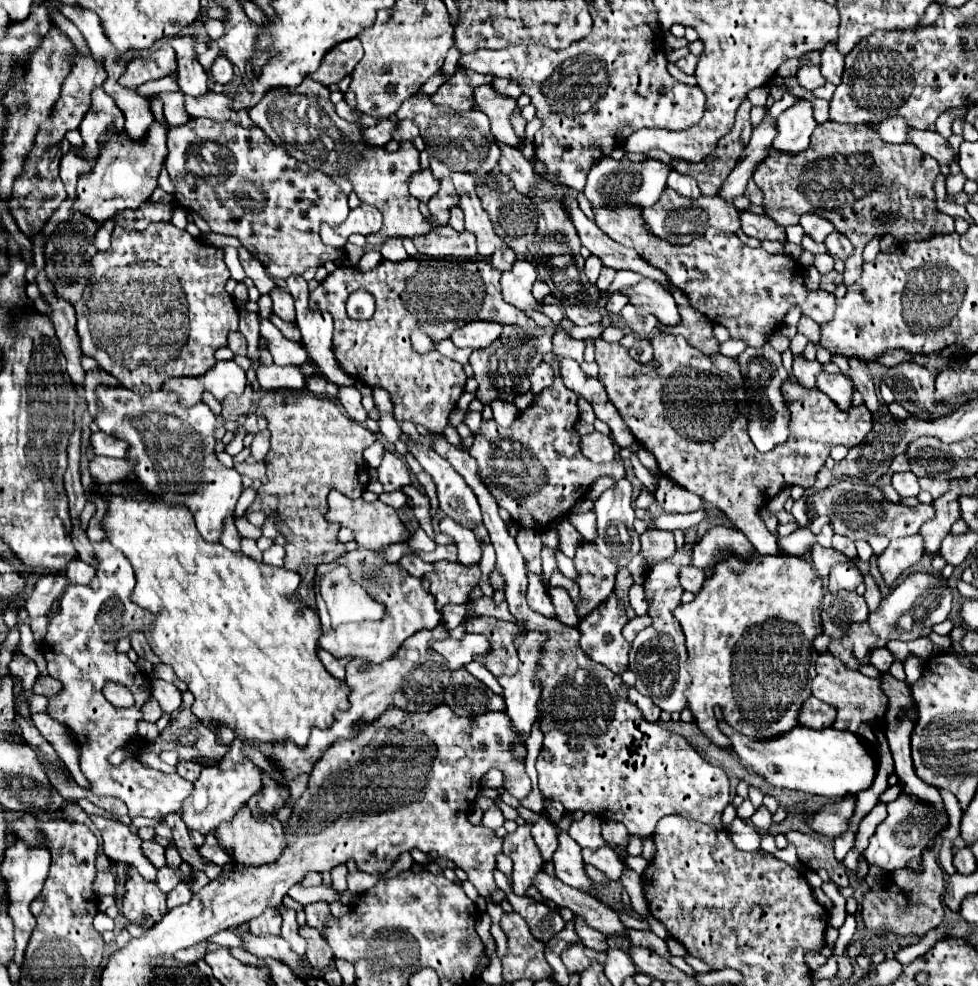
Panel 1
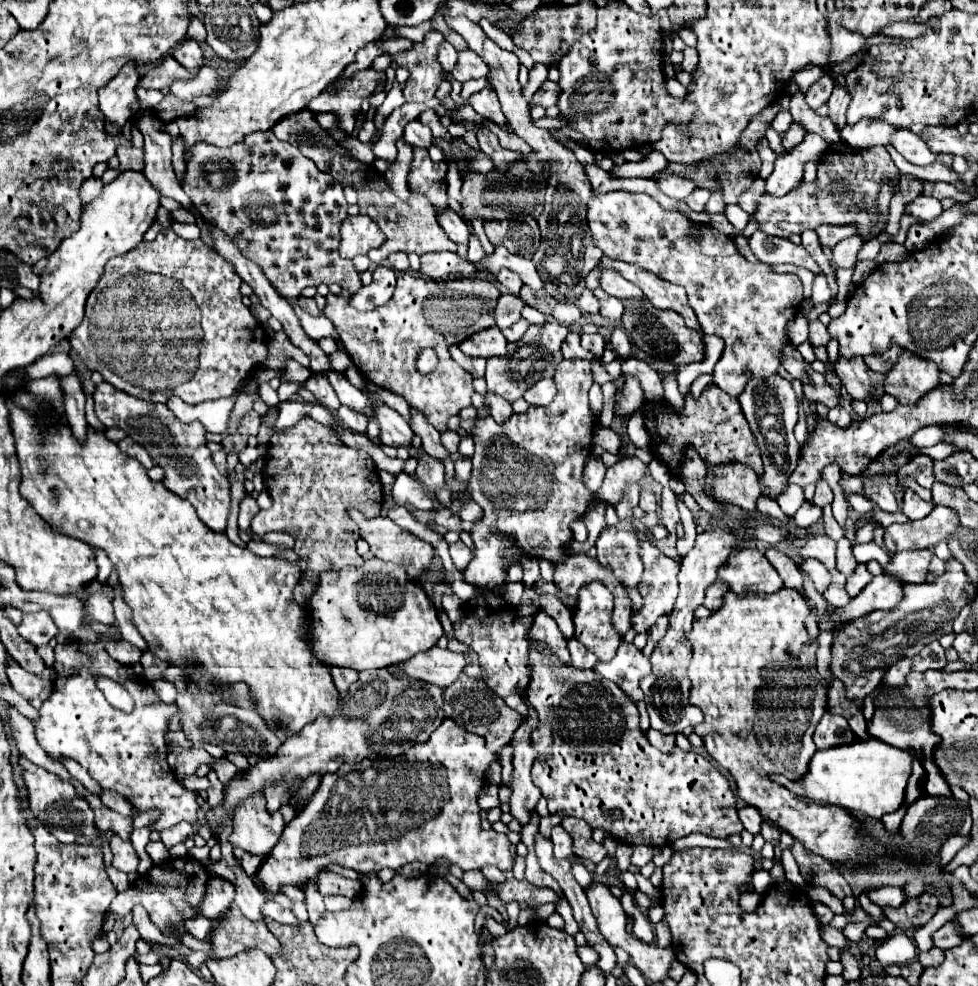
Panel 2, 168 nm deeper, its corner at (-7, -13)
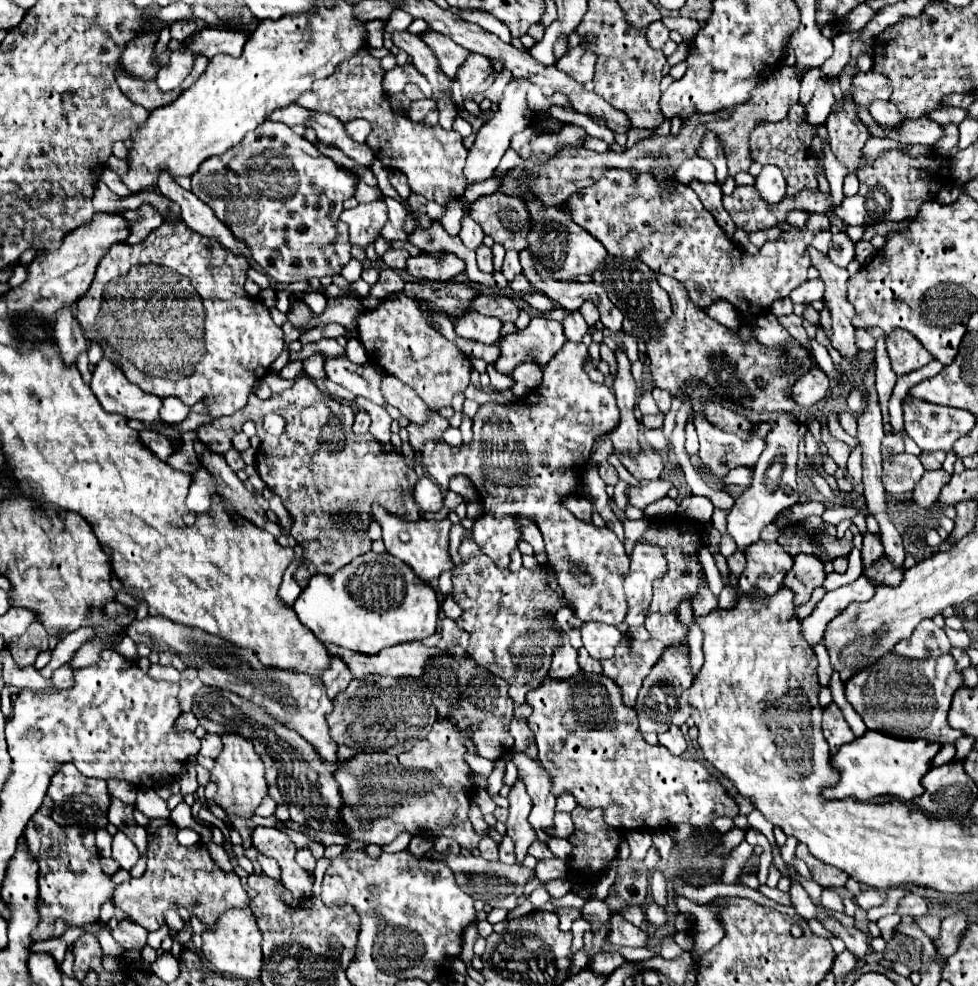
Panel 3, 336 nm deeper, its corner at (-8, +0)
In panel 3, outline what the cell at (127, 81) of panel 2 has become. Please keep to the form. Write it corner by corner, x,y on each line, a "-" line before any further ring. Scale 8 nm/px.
138,33
130,45
126,45
126,53
122,53
122,67
126,73
150,81
158,73
158,65
154,61
154,51
158,43
158,33

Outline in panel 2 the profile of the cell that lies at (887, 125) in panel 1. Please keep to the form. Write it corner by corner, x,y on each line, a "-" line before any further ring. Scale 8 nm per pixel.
863,118
853,126
845,126
841,130
841,140
853,148
873,148
873,146
889,146
889,136
893,134
893,126
883,120

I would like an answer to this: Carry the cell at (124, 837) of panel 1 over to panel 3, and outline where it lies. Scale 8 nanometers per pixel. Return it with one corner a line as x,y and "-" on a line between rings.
118,831
114,835
112,859
118,863
120,869
126,869
126,871
130,871
138,863
138,859
140,859
140,853
138,853
136,845
122,831

